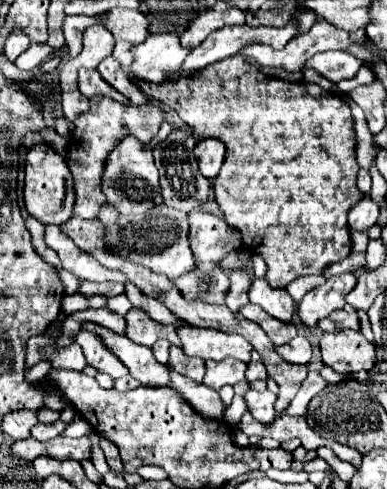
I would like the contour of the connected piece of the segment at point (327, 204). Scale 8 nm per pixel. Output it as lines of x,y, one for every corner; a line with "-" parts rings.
241,55
211,63
191,77
181,75
175,83
145,81
139,89
177,111
197,139
217,137
225,143
225,163
213,179
215,199
223,219
241,231
243,247
261,255
269,265
265,279
271,287
287,287
301,275
321,273
323,267
345,259
351,253
347,213
363,197
363,193
355,185
359,165
355,159
351,109
337,93
325,91
315,83
291,83
267,77

